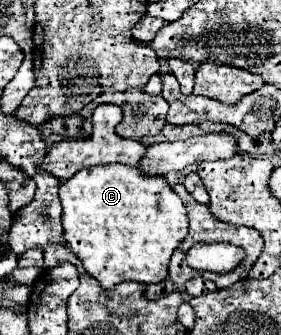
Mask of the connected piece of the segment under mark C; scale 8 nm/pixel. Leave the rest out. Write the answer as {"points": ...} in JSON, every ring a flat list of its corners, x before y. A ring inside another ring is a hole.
{"points":[[99,165,77,171,59,187,63,205,63,231,69,249,81,259,85,271,93,275,101,287,109,289,121,281,159,283,167,277,169,257,187,233,187,213,179,195,169,187,165,177,149,177,139,169,125,165]]}

